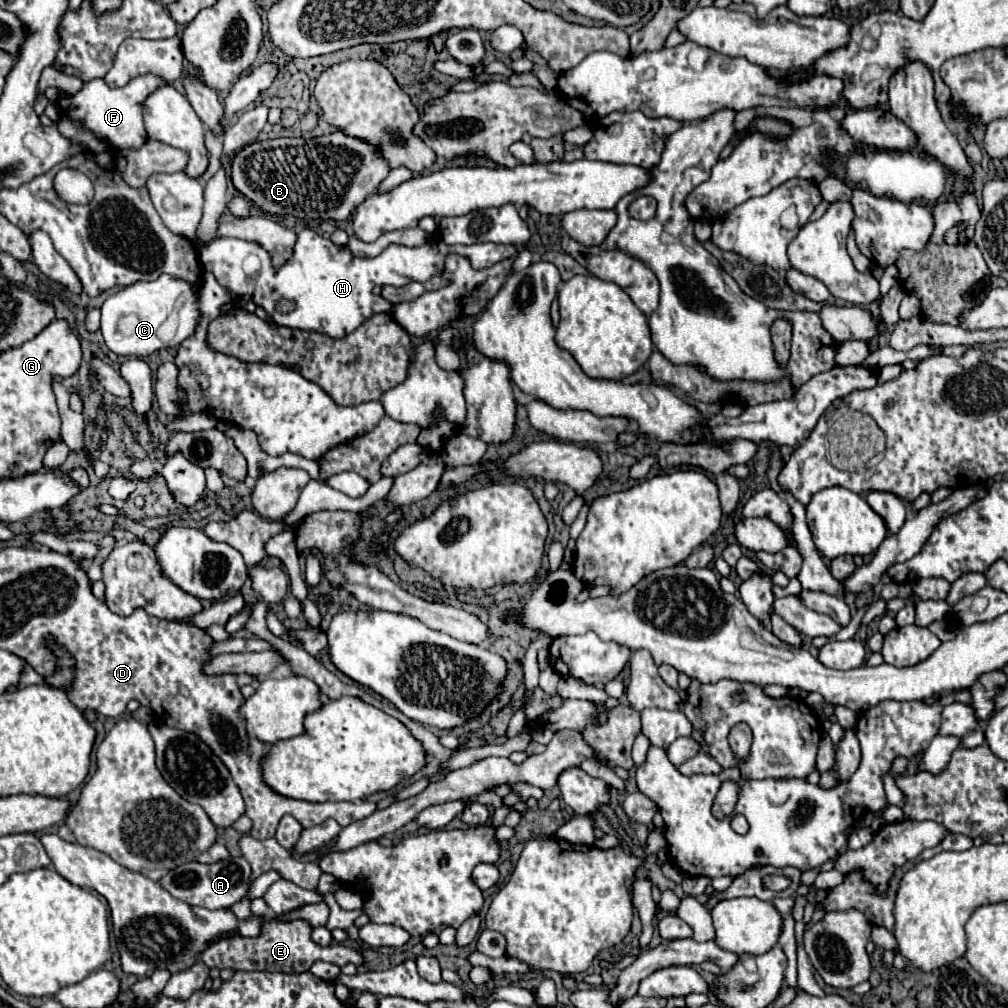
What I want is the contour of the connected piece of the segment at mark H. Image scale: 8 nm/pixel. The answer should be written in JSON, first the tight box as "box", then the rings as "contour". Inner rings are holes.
{"box":[199,230,527,338],"contour":[[[303,230],[297,234],[297,244],[293,258],[281,266],[273,268],[269,254],[253,242],[239,238],[217,238],[209,246],[199,248],[199,260],[207,272],[213,272],[217,282],[225,286],[233,296],[249,296],[249,300],[263,308],[265,314],[279,326],[315,330],[331,338],[343,338],[353,332],[363,320],[375,313],[391,313],[392,305],[375,305],[375,286],[405,286],[409,282],[427,282],[429,278],[443,272],[445,256],[455,252],[465,256],[475,270],[487,270],[501,260],[515,258],[527,250],[527,246],[503,246],[503,244],[473,244],[473,246],[445,246],[439,238],[427,240],[423,246],[387,246],[377,258],[357,258],[347,246],[337,246],[325,240],[315,230]],[[259,262],[259,266],[251,264]],[[281,298],[295,302],[295,310],[281,314],[277,304]],[[363,316],[363,318],[361,318]]]}

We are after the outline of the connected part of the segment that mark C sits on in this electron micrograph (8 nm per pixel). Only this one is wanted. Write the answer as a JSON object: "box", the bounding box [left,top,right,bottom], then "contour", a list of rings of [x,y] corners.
{"box":[101,274,199,358],"contour":[[[163,274],[161,278],[157,278],[153,282],[137,282],[133,286],[127,286],[127,288],[119,290],[117,294],[109,296],[105,300],[105,304],[101,306],[101,332],[103,332],[105,344],[115,354],[137,356],[137,358],[149,356],[151,352],[155,352],[159,348],[179,346],[195,330],[195,324],[199,320],[197,306],[199,306],[199,294],[193,292],[191,284],[181,280],[181,278],[173,278],[173,276]]]}

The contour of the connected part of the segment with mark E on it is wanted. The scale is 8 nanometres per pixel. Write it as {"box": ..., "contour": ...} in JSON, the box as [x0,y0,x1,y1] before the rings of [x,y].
{"box":[199,918,363,972],"contour":[[[269,918],[261,926],[261,934],[257,938],[241,938],[235,934],[233,938],[217,938],[217,942],[209,942],[209,946],[199,954],[199,958],[209,968],[233,968],[233,970],[269,970],[269,972],[307,972],[313,962],[323,960],[337,966],[345,966],[347,962],[361,964],[363,958],[353,948],[347,948],[343,944],[331,944],[331,946],[317,946],[311,938],[313,926],[309,922],[301,922],[295,918],[293,922],[285,922],[281,918]]]}

